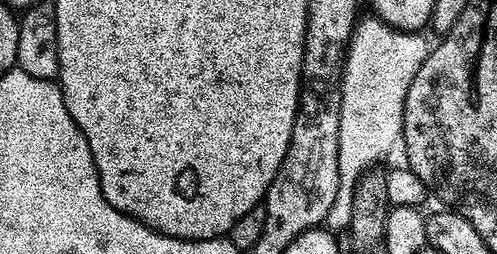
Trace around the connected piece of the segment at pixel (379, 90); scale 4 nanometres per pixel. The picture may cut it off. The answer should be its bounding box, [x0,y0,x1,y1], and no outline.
[323,18,430,233]

